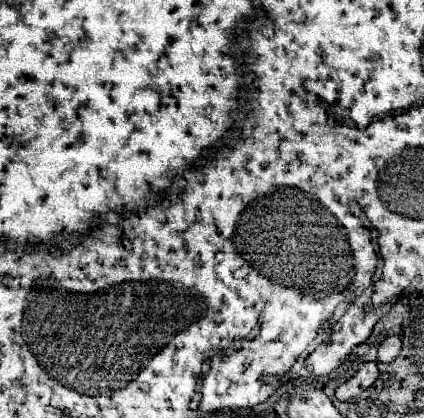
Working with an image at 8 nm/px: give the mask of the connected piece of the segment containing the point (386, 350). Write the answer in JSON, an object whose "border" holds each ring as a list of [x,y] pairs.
{"border":[[[391,335],[391,337],[387,337],[379,345],[379,357],[377,357],[377,361],[379,363],[391,363],[399,355],[399,351],[401,351],[401,339],[397,335]]]}

